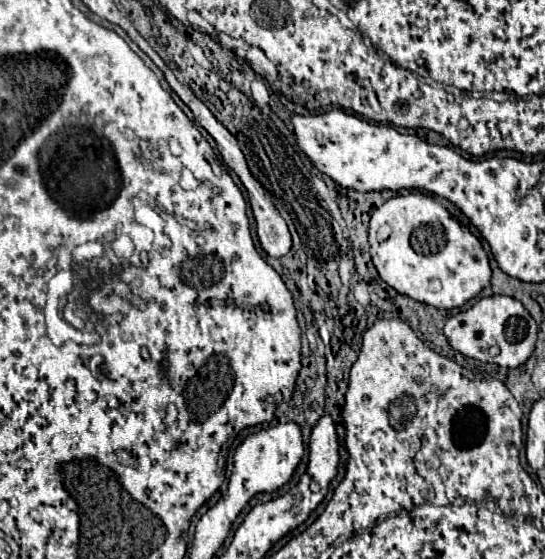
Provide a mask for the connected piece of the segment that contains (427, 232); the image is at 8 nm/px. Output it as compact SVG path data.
M423 192L393 196L377 208L371 216L369 246L379 276L391 288L435 308L459 308L491 282L489 256L479 238Z

